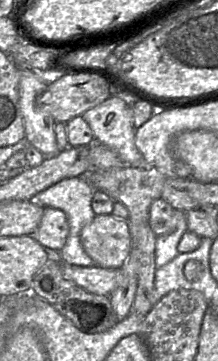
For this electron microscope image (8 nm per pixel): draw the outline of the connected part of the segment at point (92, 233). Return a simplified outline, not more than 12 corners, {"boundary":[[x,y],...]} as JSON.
{"boundary":[[96,215],[80,232],[95,266],[120,269],[132,249],[128,221]]}

